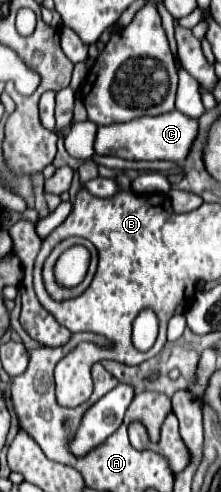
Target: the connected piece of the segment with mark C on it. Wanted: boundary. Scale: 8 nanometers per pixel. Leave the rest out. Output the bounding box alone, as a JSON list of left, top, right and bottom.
[94,110,198,164]

